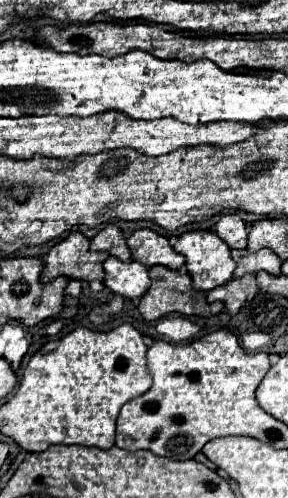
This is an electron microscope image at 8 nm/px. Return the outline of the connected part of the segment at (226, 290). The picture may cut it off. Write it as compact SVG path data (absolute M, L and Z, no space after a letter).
M246 274L242 278L232 278L228 280L226 284L210 290L206 294L208 302L224 302L226 304L226 310L230 314L236 314L246 302L250 302L258 292L258 286L256 286L256 278L254 274Z

